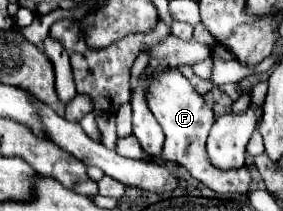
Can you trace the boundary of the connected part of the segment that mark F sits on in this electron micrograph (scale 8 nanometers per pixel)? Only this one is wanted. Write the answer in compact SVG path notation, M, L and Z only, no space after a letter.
M167 69L163 73L153 75L149 83L149 91L147 91L147 101L149 101L149 109L153 111L155 119L159 121L165 133L165 145L157 159L185 167L191 173L191 177L195 177L199 183L203 183L205 187L217 193L239 193L239 195L249 193L253 177L247 165L239 169L231 169L231 171L221 171L213 167L211 161L207 159L205 141L215 121L215 113L213 113L213 107L203 101L203 97L191 87L191 83L181 75L179 69Z

